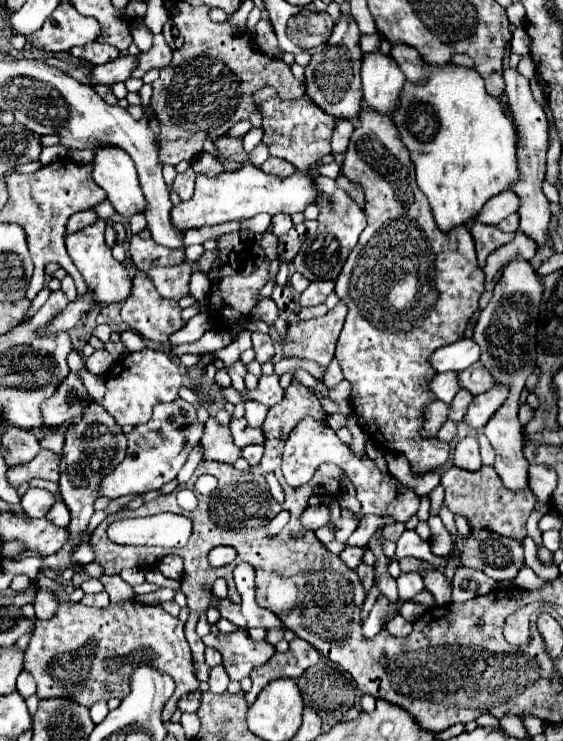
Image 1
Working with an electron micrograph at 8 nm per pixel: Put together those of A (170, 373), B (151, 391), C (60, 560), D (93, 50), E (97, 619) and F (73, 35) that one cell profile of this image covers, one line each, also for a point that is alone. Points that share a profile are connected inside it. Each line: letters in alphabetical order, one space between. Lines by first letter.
A B
C
D
E
F

